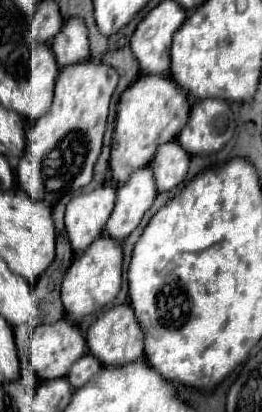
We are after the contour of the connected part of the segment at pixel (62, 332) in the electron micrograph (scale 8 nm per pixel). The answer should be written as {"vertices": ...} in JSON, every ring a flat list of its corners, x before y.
{"vertices":[[60,319,52,325,36,327,30,341,30,367,42,379,66,377,72,363,86,353,86,341,76,325]]}

